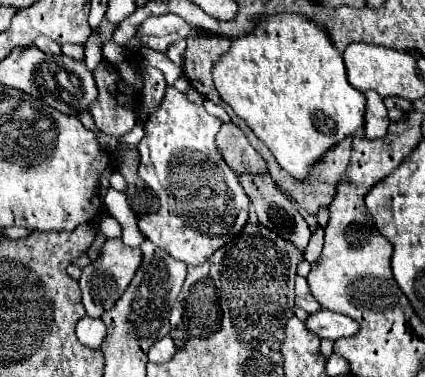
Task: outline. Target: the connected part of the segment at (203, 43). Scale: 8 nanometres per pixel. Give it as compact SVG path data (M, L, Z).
M223 34L187 38L183 74L201 96L205 96L207 100L211 100L215 104L223 104L223 102L213 86L211 68L219 60L219 56L225 54L225 50L229 46L231 46L231 38L223 36Z

